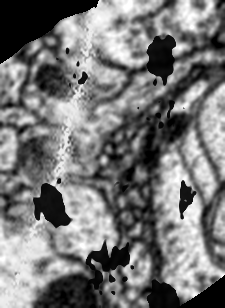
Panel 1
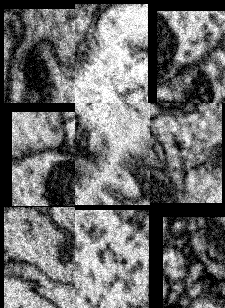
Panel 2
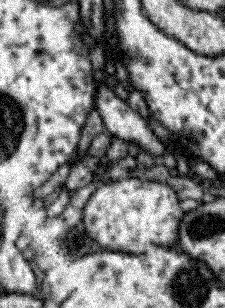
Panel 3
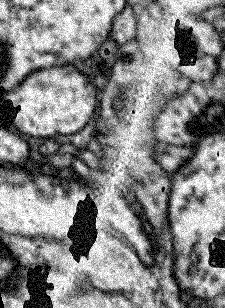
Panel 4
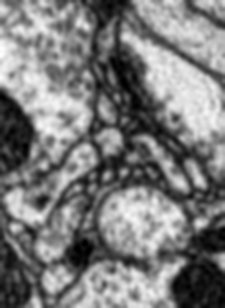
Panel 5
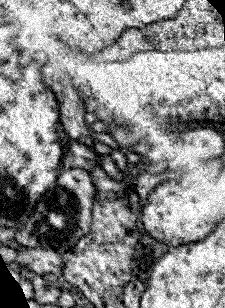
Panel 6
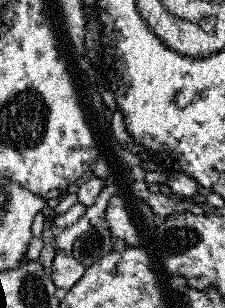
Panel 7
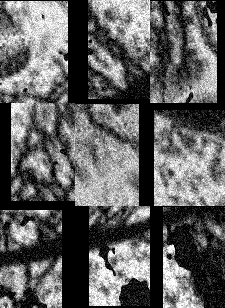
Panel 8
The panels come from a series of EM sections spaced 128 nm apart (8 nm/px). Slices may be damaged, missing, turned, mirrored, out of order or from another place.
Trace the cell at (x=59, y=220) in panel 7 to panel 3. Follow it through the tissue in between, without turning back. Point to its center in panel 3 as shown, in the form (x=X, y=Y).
(x=56, y=209)

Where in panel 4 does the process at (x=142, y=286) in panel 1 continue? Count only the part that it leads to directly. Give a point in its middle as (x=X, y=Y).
(x=4, y=146)

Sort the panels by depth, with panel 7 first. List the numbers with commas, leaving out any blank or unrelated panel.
7, 3, 8, 5, 2, 6, 4, 1

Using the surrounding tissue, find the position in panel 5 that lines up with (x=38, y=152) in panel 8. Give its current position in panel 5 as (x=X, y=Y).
(x=96, y=144)

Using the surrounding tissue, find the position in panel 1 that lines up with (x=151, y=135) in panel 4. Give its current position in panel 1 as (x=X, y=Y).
(x=88, y=114)

